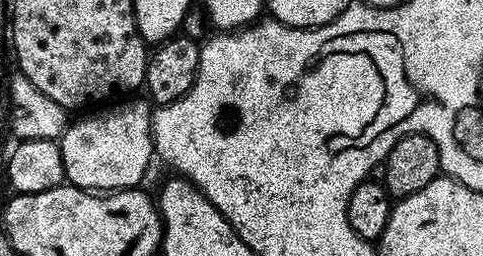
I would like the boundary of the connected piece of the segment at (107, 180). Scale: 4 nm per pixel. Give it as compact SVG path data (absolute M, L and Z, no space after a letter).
M110 110L107 114L94 112L91 118L82 118L79 122L71 121L62 133L60 145L62 148L62 164L64 178L71 186L78 186L82 190L91 192L113 192L125 190L139 185L138 182L146 174L146 165L150 158L155 157L154 140L149 129L138 130L138 114L134 110Z

